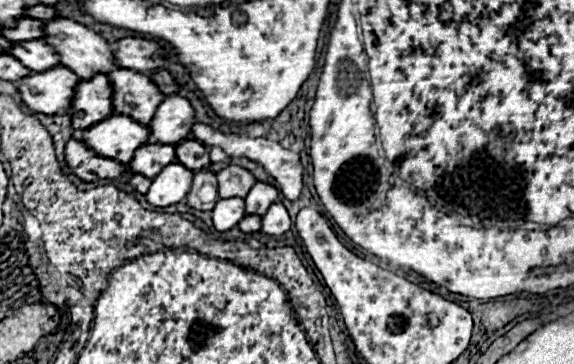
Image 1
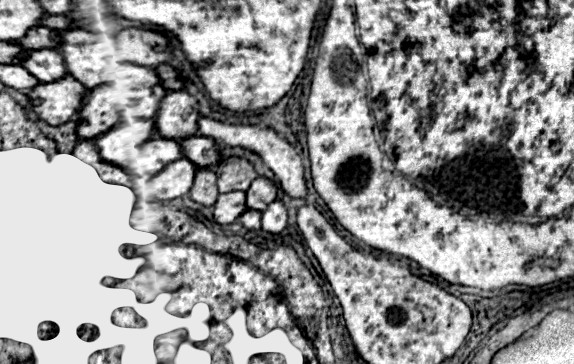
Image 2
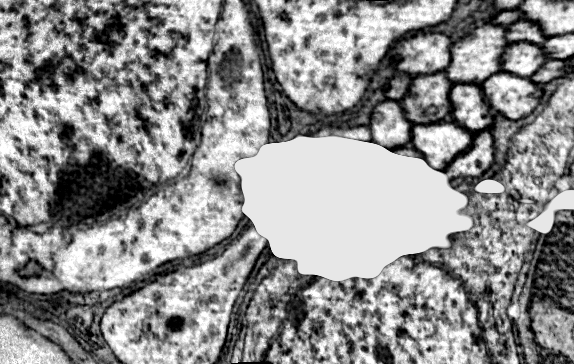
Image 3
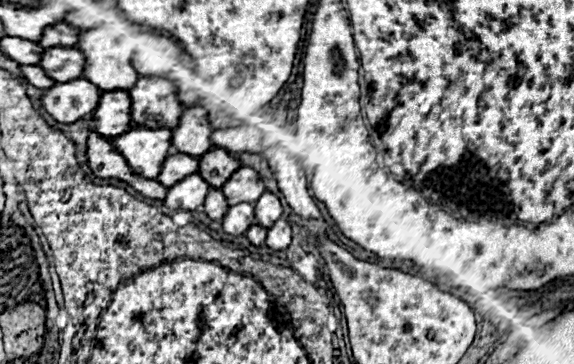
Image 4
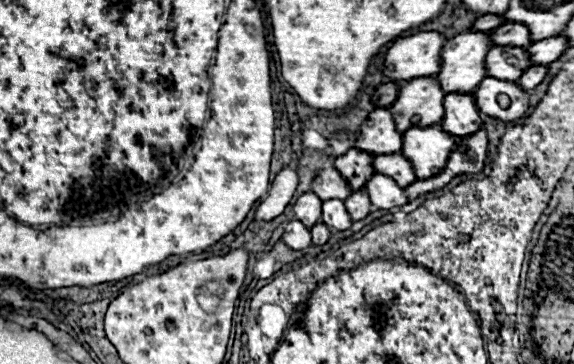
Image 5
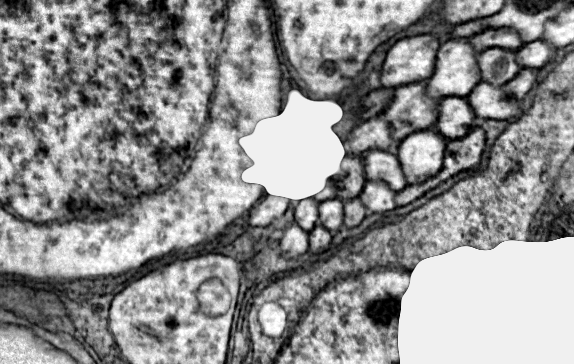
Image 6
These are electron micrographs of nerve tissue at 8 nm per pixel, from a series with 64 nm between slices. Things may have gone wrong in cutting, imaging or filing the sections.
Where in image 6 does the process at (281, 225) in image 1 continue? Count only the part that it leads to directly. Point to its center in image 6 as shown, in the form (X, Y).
(293, 245)

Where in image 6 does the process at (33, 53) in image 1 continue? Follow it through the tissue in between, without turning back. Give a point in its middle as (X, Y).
(495, 67)

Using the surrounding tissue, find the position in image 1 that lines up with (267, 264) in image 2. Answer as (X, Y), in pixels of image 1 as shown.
(268, 271)

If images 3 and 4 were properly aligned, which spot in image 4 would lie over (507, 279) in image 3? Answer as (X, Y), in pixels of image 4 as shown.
(70, 282)

